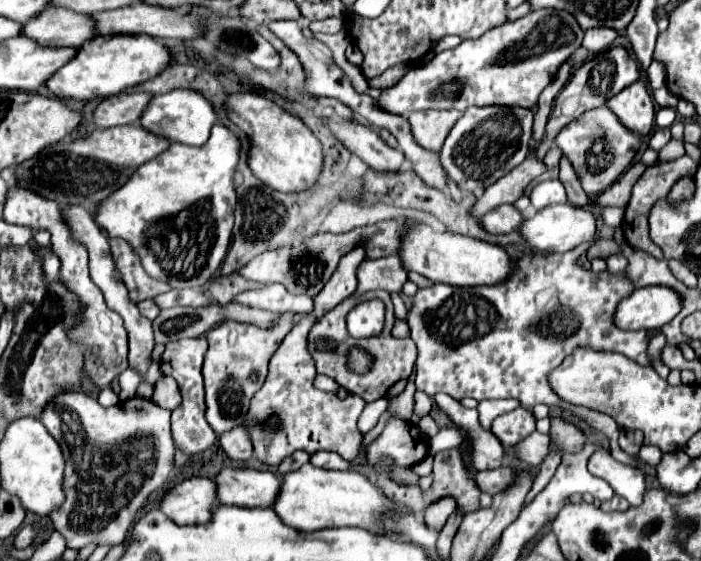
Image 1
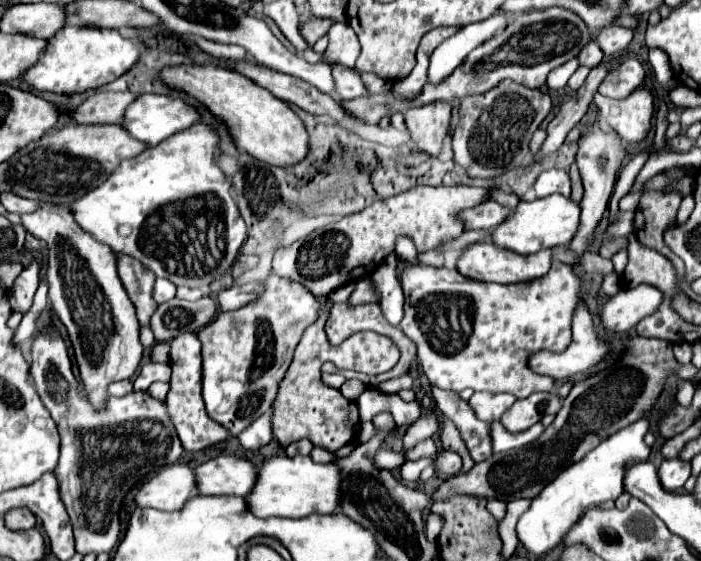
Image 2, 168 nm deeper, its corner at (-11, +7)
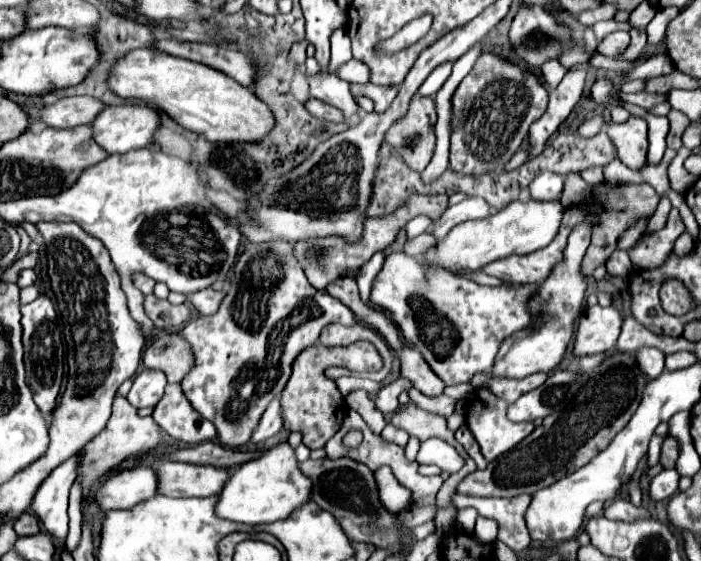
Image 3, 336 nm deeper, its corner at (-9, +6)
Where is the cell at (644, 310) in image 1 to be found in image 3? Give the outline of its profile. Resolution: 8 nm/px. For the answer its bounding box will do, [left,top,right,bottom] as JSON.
[575,307,623,355]

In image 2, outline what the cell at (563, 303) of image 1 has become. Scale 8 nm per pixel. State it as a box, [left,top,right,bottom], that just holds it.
[399,262,583,398]

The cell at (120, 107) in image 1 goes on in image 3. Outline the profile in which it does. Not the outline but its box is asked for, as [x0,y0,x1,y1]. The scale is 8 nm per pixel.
[41,95,107,129]

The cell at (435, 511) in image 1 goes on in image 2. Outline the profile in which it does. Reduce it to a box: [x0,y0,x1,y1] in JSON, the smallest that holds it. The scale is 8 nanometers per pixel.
[425,514,443,542]

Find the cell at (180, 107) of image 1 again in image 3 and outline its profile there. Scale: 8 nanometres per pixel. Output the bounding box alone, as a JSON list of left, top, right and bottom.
[93,103,161,153]

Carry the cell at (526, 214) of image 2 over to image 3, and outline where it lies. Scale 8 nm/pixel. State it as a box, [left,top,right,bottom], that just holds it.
[423,201,565,275]

